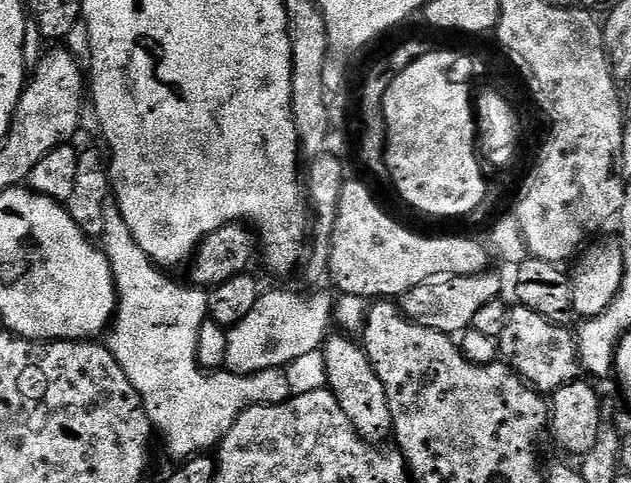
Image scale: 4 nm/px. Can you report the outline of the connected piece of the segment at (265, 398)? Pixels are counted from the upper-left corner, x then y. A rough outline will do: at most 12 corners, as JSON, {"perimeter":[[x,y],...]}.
{"perimeter":[[109,255],[108,349],[177,460],[213,451],[285,369],[207,372],[205,289]]}

